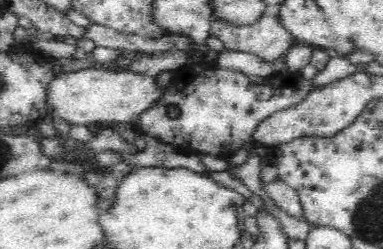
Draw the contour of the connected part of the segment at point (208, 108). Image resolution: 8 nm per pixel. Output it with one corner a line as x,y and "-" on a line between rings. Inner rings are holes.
206,68
195,79
189,79
183,88
171,87
169,95
163,95
161,101
157,101
153,107
149,107
149,110
140,115
136,126
141,135
156,138
177,150
221,157
226,152
233,152
250,144
252,131
262,119
276,111
301,103
316,89
311,79
297,79
293,87
285,85
279,89
271,89
267,85
253,85
247,77
248,75
235,69

